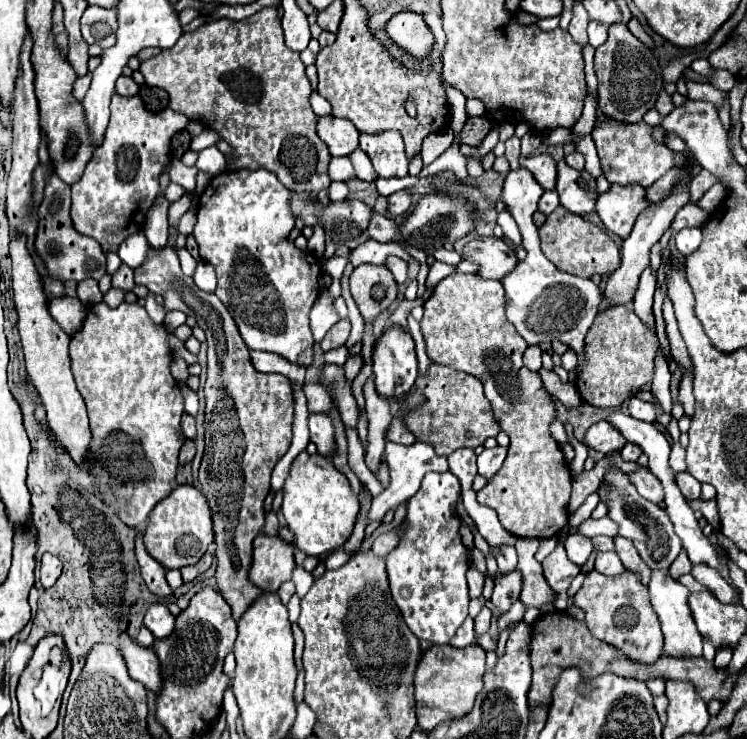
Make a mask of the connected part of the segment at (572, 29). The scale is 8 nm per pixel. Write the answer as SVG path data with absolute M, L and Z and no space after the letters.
M574 4L574 18L572 18L570 26L568 26L568 32L574 38L574 42L580 44L582 48L588 44L586 26L588 26L588 14L586 14L584 6L582 4Z

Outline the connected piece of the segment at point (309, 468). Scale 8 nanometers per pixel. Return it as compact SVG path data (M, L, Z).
M300 452L296 456L296 462L292 462L292 470L288 472L288 478L284 482L284 502L282 502L282 514L286 518L286 524L296 536L294 546L298 546L308 556L322 556L340 548L352 534L358 510L360 510L360 504L358 504L358 498L352 496L350 492L348 478L340 470L336 470L332 460L320 458L320 454L310 456L306 452Z

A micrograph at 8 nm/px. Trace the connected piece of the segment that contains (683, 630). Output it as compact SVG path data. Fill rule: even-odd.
M652 570L652 578L648 582L650 600L660 616L662 634L664 634L664 654L668 656L700 656L702 654L702 636L692 620L688 610L688 588L682 586L676 578L670 576L670 570Z

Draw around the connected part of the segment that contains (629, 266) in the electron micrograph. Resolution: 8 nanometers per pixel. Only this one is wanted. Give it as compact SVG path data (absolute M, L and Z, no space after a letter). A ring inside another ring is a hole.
M684 184L684 186L674 188L674 192L672 192L664 202L652 204L648 210L644 210L644 212L638 216L638 220L636 220L636 224L634 224L630 236L628 236L628 238L624 240L624 244L622 244L622 266L620 266L620 268L616 270L616 274L612 274L612 276L608 278L608 282L606 282L604 298L610 300L610 306L622 306L622 304L632 302L632 298L634 298L634 294L636 294L636 290L638 290L640 276L642 276L642 272L650 266L650 260L648 260L650 248L662 238L662 234L664 234L664 230L670 226L674 214L676 214L686 202L688 202L688 186Z

